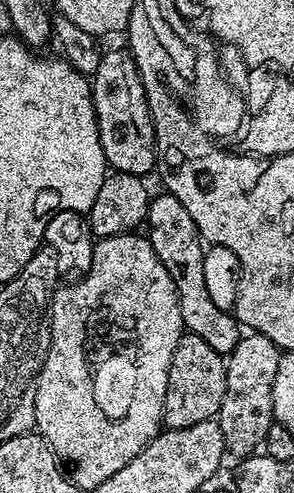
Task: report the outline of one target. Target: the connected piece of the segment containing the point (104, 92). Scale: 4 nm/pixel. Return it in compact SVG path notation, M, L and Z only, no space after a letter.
M127 48L101 52L97 71L91 75L90 84L105 161L115 172L147 176L147 172L155 168L156 133L153 131L140 72Z

